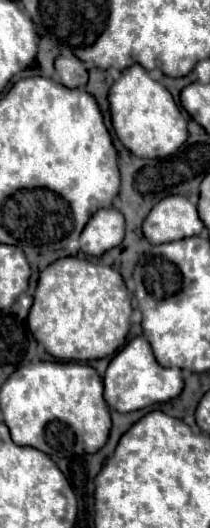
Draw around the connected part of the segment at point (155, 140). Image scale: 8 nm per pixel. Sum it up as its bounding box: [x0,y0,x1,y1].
[108,65,188,157]

